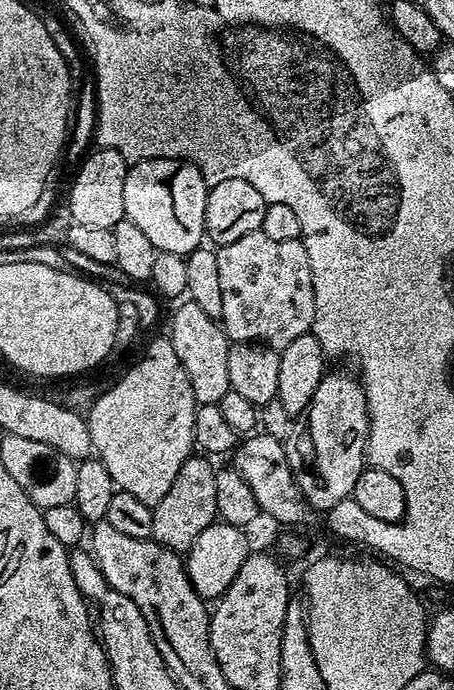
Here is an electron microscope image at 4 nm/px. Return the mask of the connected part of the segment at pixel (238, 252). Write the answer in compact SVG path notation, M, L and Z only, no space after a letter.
M251 232L238 238L238 242L219 245L215 254L218 262L218 286L222 288L220 320L229 341L259 342L279 350L290 346L294 338L311 333L314 322L314 282L303 239L277 242L265 232Z

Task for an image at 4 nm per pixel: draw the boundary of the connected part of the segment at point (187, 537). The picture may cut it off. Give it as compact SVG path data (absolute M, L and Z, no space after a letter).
M193 454L178 470L170 490L152 508L154 530L152 539L162 547L177 554L187 553L193 542L217 519L216 515L216 474L213 461L204 454Z

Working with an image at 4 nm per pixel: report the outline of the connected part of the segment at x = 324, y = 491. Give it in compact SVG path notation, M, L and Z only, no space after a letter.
M332 371L324 375L318 382L318 390L314 390L314 398L306 406L306 410L291 421L287 435L282 441L286 450L286 462L290 462L290 470L301 494L304 495L309 509L316 511L317 508L320 514L327 514L338 502L351 497L354 486L366 467L368 403L363 383L355 375L352 376Z

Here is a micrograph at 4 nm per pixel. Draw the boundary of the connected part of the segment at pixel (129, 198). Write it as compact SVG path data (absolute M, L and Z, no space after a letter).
M159 156L153 160L138 160L129 167L126 174L126 190L122 190L124 214L146 233L146 238L154 242L157 252L169 252L188 257L195 248L205 243L206 198L210 185L198 166L190 160L177 160L170 156Z

